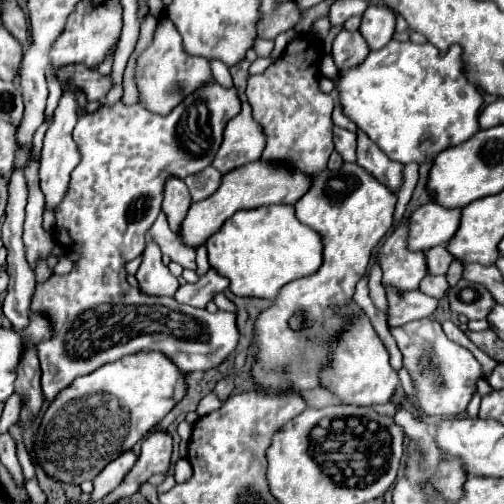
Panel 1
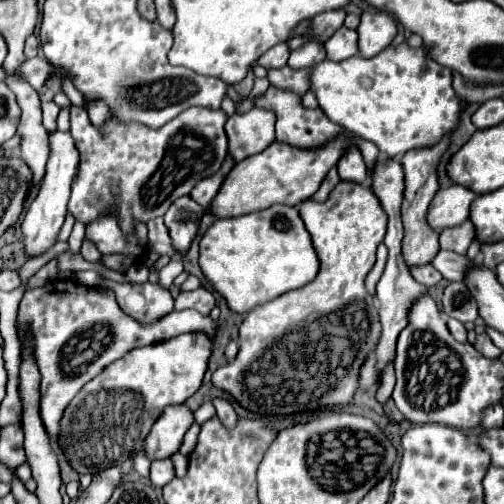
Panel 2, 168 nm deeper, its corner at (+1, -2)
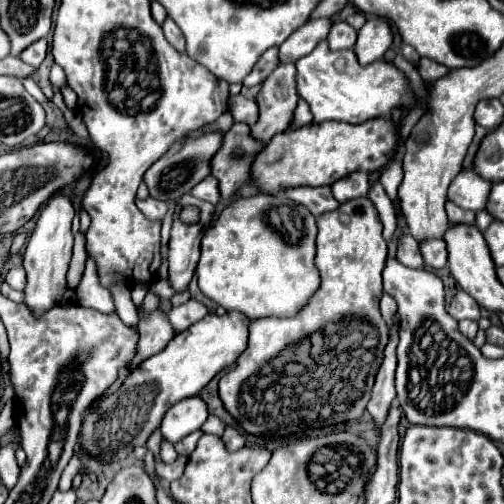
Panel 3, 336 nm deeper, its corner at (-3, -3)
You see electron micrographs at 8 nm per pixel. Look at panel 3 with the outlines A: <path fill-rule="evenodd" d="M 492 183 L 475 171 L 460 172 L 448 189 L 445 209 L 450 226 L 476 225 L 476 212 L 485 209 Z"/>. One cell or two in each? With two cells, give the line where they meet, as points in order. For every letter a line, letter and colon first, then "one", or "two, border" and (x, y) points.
A: two, border (448, 201), (465, 210), (470, 209), (475, 212)

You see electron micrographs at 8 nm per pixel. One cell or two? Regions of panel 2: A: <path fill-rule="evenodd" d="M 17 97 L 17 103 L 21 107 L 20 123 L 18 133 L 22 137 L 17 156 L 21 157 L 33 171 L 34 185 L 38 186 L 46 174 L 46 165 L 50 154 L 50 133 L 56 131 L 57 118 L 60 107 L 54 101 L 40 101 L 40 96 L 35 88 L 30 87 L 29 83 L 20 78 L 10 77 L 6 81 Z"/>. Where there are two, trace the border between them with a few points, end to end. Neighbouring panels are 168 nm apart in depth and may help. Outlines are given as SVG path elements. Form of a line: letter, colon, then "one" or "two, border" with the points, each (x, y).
A: two, border (42, 102), (40, 104), (41, 120), (49, 133)

